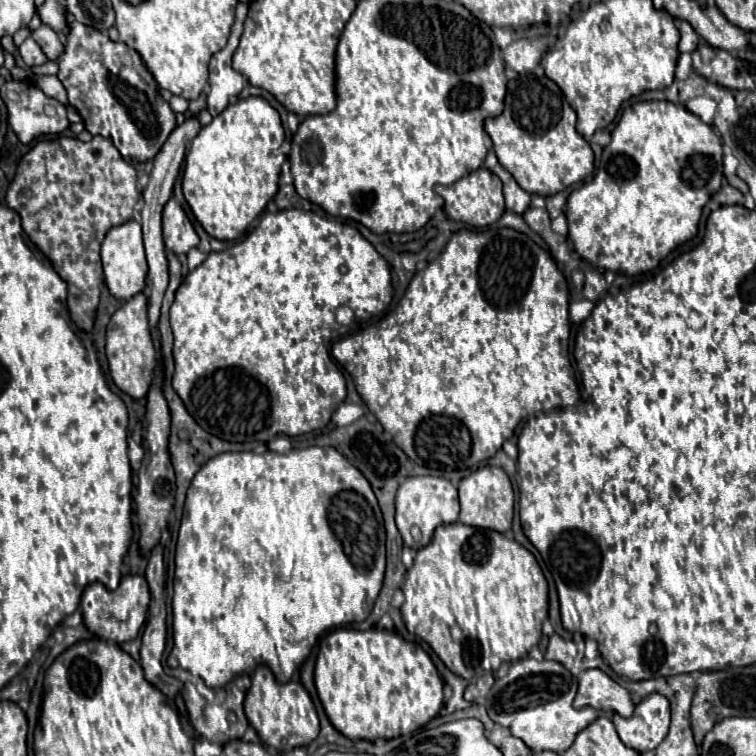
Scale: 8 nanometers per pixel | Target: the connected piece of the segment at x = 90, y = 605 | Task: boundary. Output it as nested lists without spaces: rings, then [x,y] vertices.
[[[127,574],[121,578],[121,584],[117,590],[109,592],[105,590],[103,584],[95,582],[89,584],[81,596],[81,612],[83,612],[83,622],[89,632],[93,632],[99,638],[113,640],[117,644],[135,640],[141,626],[147,620],[147,610],[149,610],[149,586],[145,576],[139,574]]]

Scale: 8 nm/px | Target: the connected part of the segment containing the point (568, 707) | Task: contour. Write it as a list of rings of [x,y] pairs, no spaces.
[[[523,658],[513,662],[503,678],[497,678],[491,692],[487,694],[487,714],[493,722],[507,726],[513,736],[521,738],[535,754],[551,750],[563,754],[575,740],[575,736],[595,722],[601,712],[595,708],[573,708],[577,694],[577,678],[557,662]]]

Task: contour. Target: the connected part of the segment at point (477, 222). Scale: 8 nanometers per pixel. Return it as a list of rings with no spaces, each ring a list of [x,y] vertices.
[[[485,166],[467,174],[467,176],[463,176],[455,184],[451,184],[449,188],[441,190],[441,196],[445,198],[443,210],[447,212],[447,216],[451,220],[465,222],[465,224],[471,224],[471,226],[477,226],[477,228],[493,224],[505,212],[505,198],[503,198],[501,178],[493,176],[493,172],[489,172]]]

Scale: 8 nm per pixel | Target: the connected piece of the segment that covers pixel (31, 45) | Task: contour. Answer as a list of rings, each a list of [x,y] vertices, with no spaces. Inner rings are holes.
[[[27,38],[21,46],[19,46],[19,52],[21,52],[21,58],[27,66],[39,66],[39,64],[45,64],[47,62],[47,56],[43,54],[41,46],[33,40],[33,38]]]

